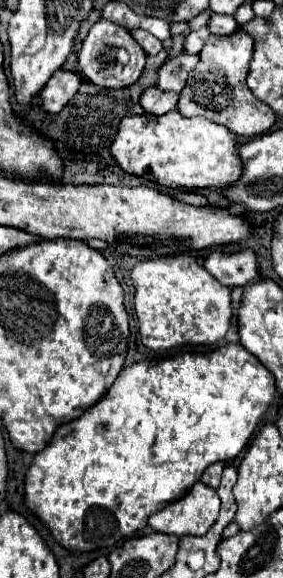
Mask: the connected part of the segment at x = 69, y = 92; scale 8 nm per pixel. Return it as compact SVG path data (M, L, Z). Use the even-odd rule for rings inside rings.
M60 67L40 92L42 108L52 109L52 113L58 113L74 97L78 87L80 87L80 75Z

